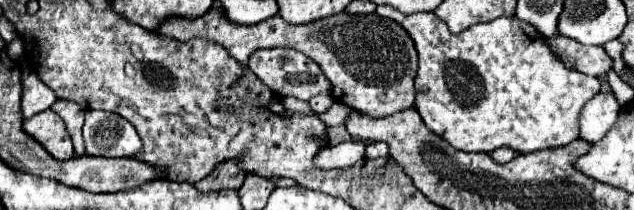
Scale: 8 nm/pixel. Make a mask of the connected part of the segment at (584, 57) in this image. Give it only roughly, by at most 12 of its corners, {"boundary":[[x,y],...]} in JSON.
{"boundary":[[564,35],[546,43],[566,67],[604,77],[614,61],[604,47],[586,47]]}

